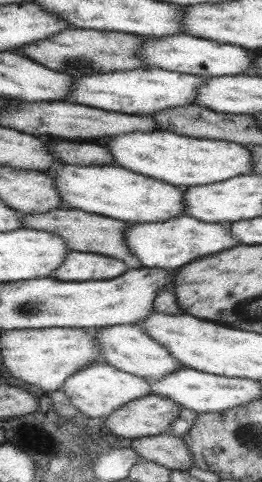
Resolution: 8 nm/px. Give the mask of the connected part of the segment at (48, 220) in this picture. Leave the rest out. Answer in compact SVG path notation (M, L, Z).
M63 207L55 208L49 213L23 215L23 225L25 225L25 228L57 233L59 237L63 237L67 241L67 245L73 249L73 252L98 253L109 257L116 257L131 269L143 267L142 262L131 253L131 249L126 243L127 227L130 227L129 222Z

